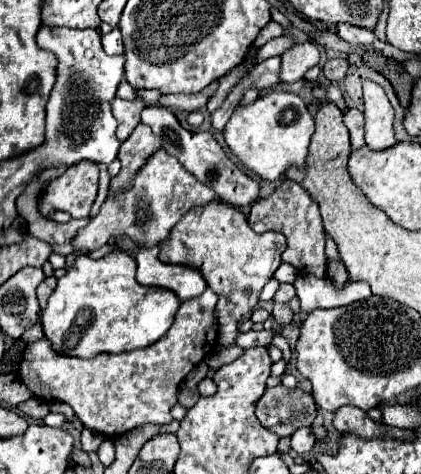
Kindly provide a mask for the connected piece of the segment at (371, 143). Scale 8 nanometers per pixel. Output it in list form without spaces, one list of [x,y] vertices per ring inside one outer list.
[[[371,80],[363,82],[365,94],[365,144],[371,150],[385,150],[393,146],[393,106],[389,104],[383,88]]]

